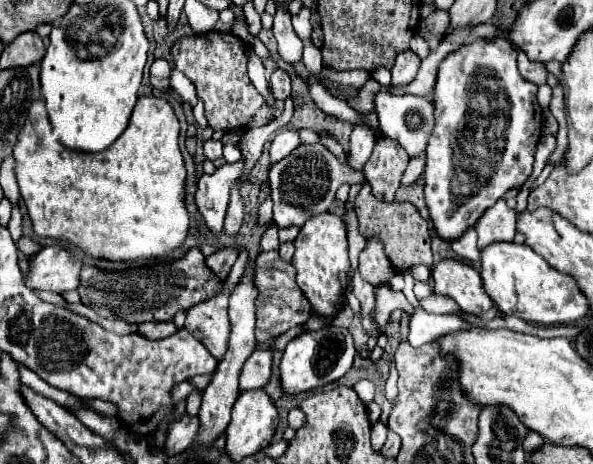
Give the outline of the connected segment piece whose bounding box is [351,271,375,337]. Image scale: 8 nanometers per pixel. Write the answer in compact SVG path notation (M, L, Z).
M353 271L353 275L351 275L351 291L353 291L353 295L361 301L361 313L363 313L363 329L365 329L365 333L371 337L371 335L375 335L375 325L371 323L371 311L373 311L373 307L375 307L375 295L373 295L373 285L371 283L367 283L361 275L359 275L359 271Z

